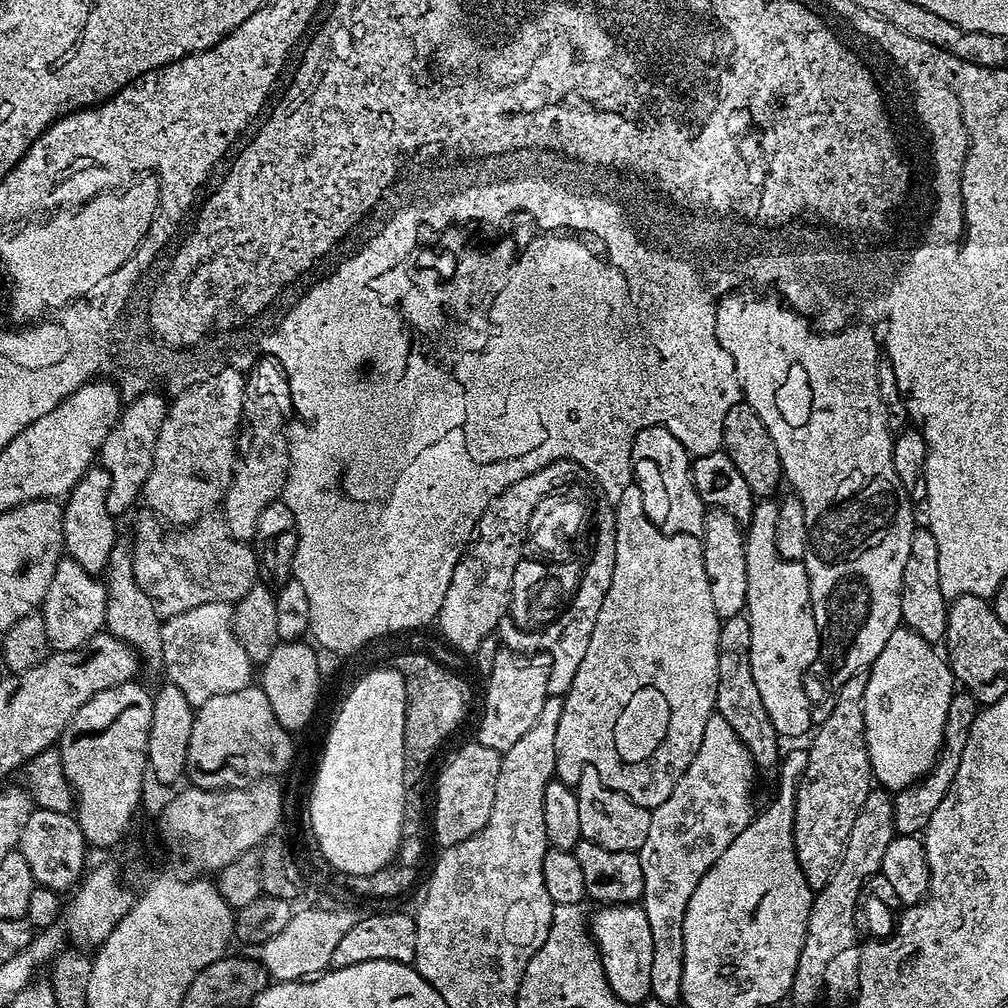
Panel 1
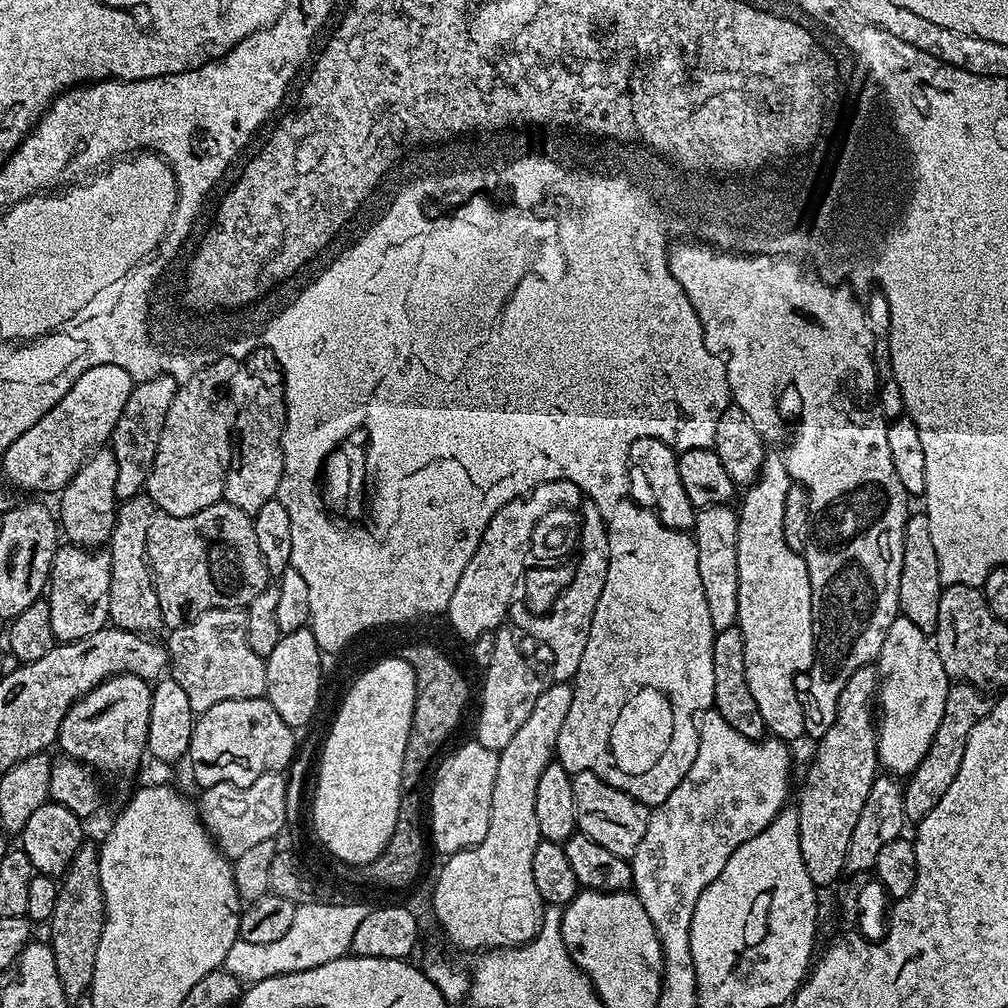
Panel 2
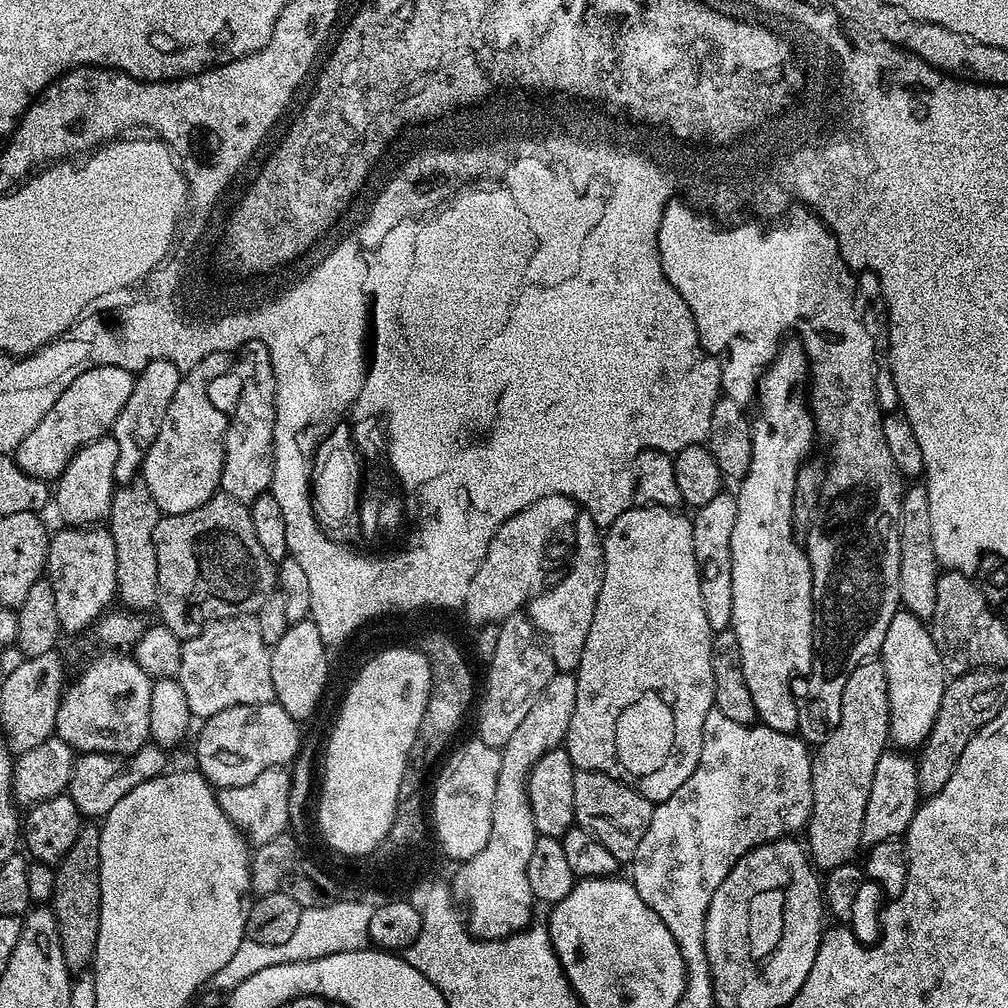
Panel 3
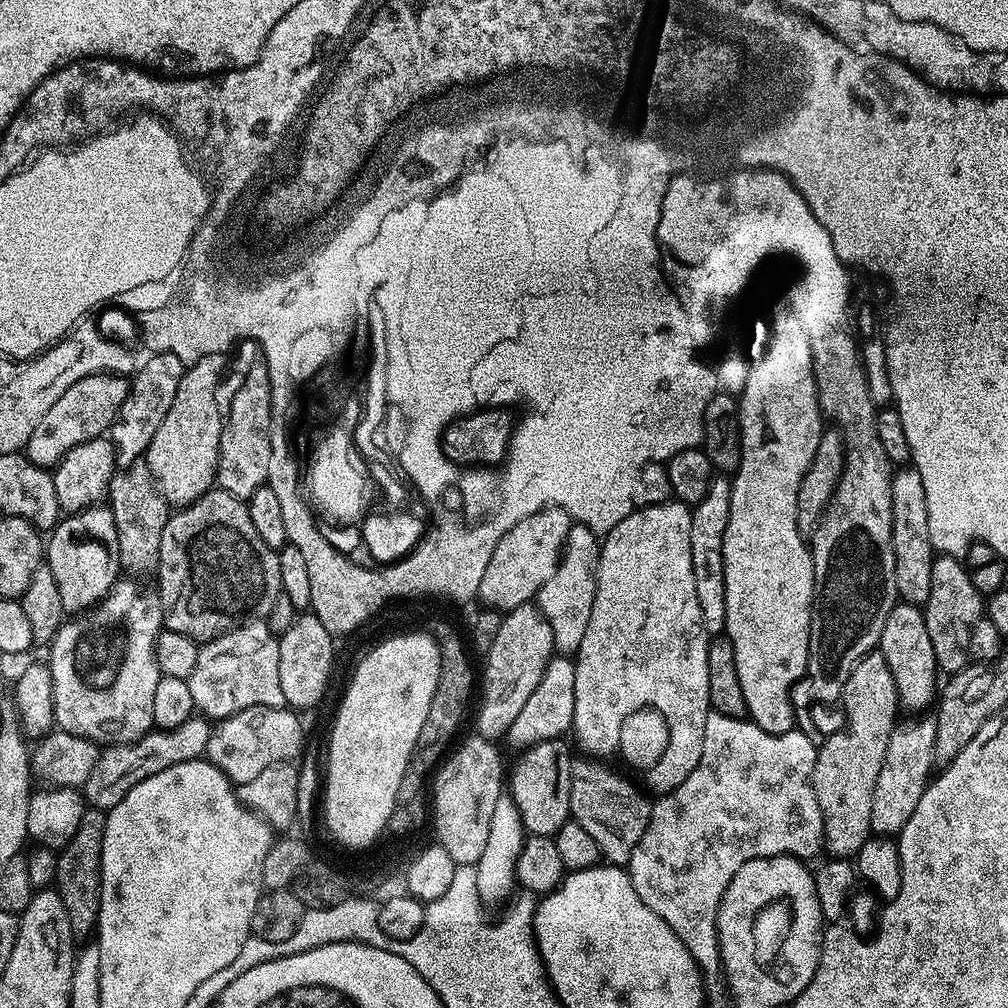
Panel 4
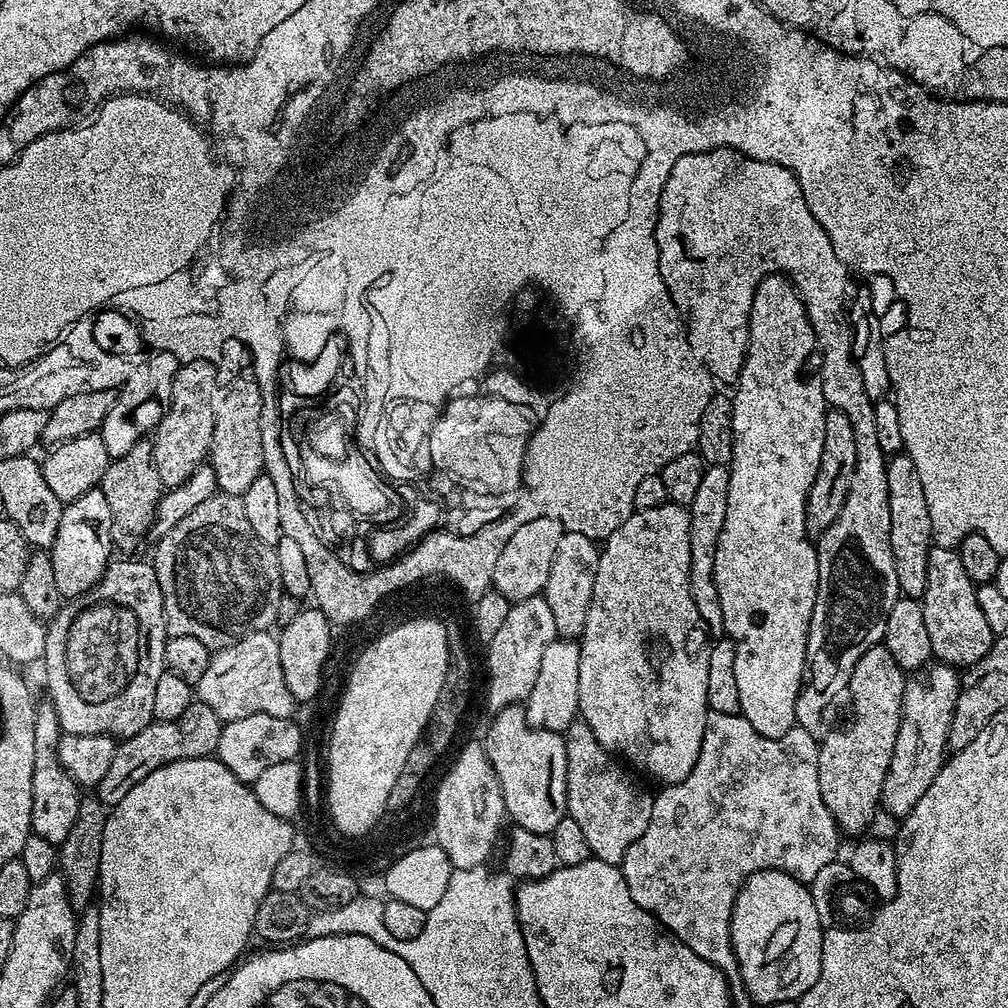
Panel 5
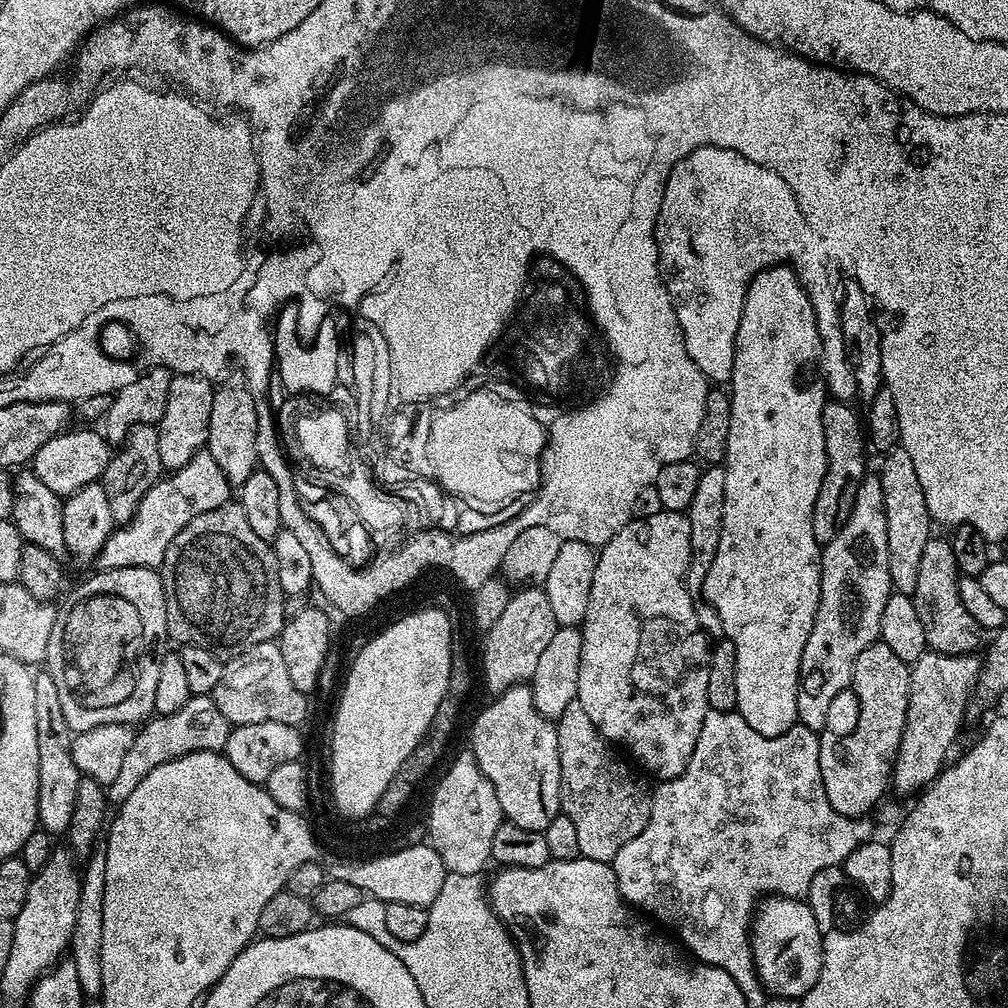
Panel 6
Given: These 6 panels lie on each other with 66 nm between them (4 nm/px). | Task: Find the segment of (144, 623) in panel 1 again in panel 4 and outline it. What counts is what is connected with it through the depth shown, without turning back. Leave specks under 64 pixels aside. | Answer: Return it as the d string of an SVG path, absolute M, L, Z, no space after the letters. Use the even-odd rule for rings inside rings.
M137 462L128 468L120 468L108 487L106 504L114 514L121 569L136 578L144 578L147 572L148 575L155 573L170 505L156 488L147 463Z

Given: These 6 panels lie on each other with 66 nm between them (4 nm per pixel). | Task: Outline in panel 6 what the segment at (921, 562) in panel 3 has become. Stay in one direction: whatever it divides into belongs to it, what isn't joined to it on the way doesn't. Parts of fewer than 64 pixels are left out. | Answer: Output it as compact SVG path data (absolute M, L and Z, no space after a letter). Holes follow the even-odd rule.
M897 446L887 453L883 460L884 465L878 469L878 475L886 510L886 550L890 578L895 591L912 597L918 579L922 550L933 535L934 521L928 514L926 494L922 494L922 486L918 483L918 473L914 471L914 462L910 454L906 454L904 448Z

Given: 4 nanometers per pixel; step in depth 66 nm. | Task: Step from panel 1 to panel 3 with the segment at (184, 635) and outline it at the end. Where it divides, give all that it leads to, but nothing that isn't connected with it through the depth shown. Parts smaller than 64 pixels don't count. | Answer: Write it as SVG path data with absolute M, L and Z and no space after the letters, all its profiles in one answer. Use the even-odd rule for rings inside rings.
M255 615L211 621L205 624L198 634L187 637L181 643L180 649L182 662L178 666L175 679L179 680L182 690L186 690L188 706L195 719L208 719L236 705L271 704L275 701L274 678L270 678L270 658L272 657L270 645L262 638Z

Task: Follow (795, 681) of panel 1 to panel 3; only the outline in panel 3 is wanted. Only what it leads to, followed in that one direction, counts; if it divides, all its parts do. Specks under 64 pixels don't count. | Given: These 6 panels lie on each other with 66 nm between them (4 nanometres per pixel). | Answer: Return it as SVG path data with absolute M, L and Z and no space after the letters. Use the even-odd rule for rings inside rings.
M793 342L793 344L785 343L783 347L777 351L776 355L773 357L771 364L767 368L763 369L762 375L760 377L760 383L756 386L756 394L754 397L754 409L756 408L756 416L754 412L754 419L751 421L752 426L752 454L750 456L750 470L746 470L744 479L739 481L738 488L740 492L735 493L736 501L738 502L738 519L734 522L734 534L730 534L730 558L732 559L732 573L734 574L734 614L732 615L732 632L738 638L738 650L742 654L742 674L746 674L746 687L750 690L750 698L754 698L754 710L756 711L756 719L761 725L770 730L778 730L779 732L791 732L795 733L800 726L800 704L798 703L797 693L794 691L794 684L792 688L792 679L801 672L801 674L807 674L812 670L812 571L810 570L810 562L808 561L808 553L802 547L798 541L798 534L794 529L792 529L792 507L794 506L794 478L798 478L798 470L800 465L805 463L809 459L810 453L808 451L812 448L812 439L815 441L817 439L818 433L816 430L816 422L812 419L812 409L810 407L809 401L804 400L800 397L800 387L805 387L806 381L809 379L810 372L808 370L808 359L809 355L804 351L803 344L799 342Z

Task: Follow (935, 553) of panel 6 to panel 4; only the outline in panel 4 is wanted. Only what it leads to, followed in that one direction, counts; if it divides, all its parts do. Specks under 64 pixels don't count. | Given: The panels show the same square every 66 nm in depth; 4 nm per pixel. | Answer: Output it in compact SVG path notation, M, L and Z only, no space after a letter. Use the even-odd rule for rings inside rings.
M940 554L933 559L930 598L922 611L933 643L936 667L941 673L955 674L971 664L993 660L999 654L1002 647L1000 631L990 622L985 597L974 586L971 572L957 557Z

